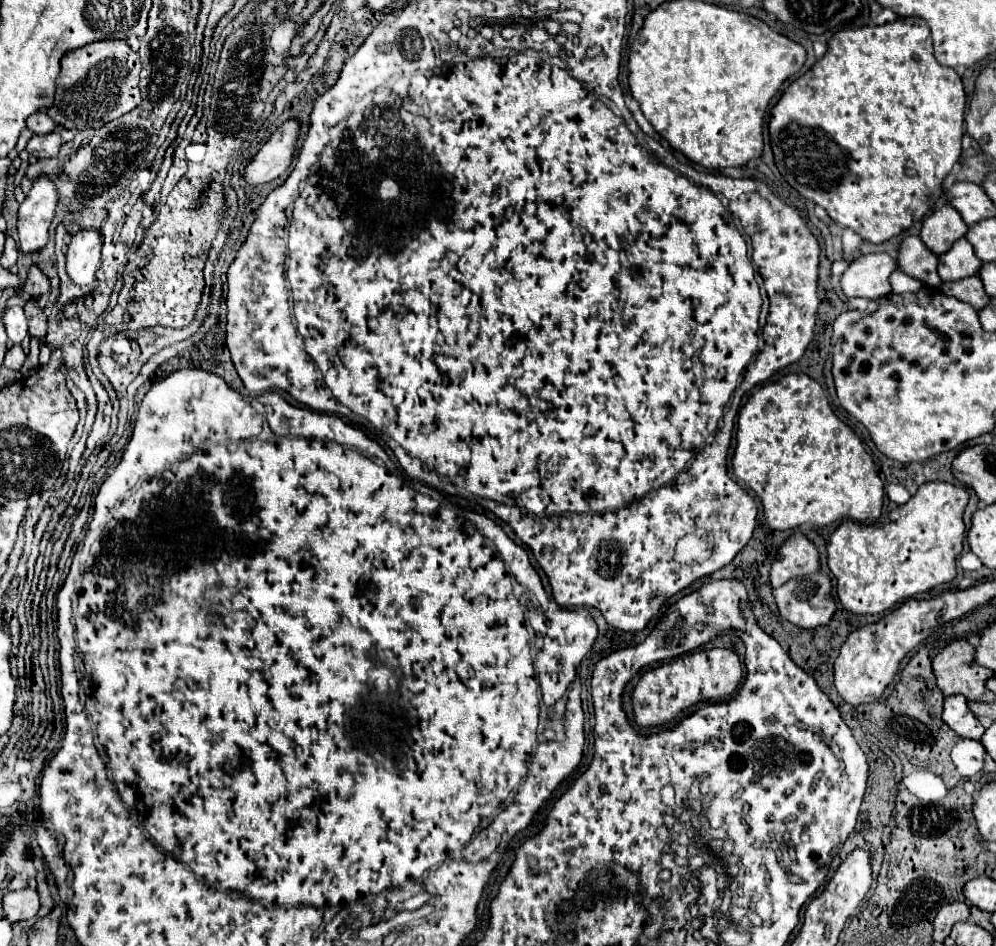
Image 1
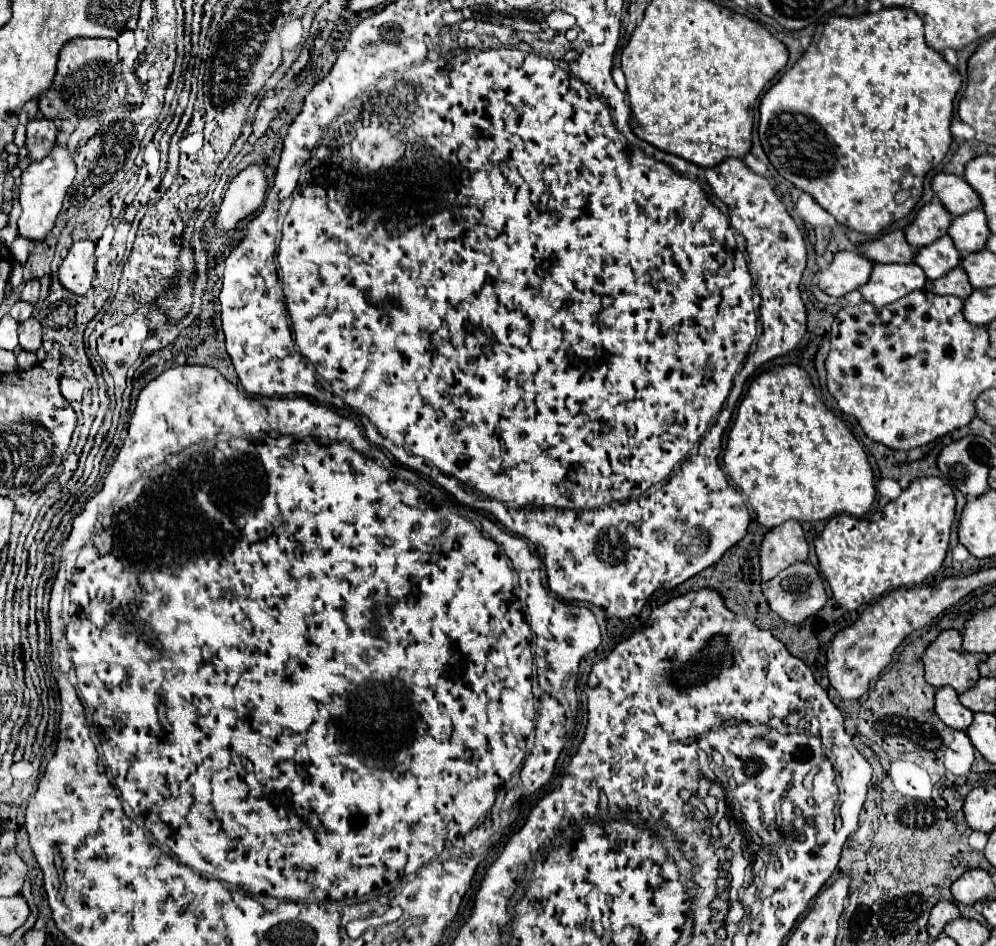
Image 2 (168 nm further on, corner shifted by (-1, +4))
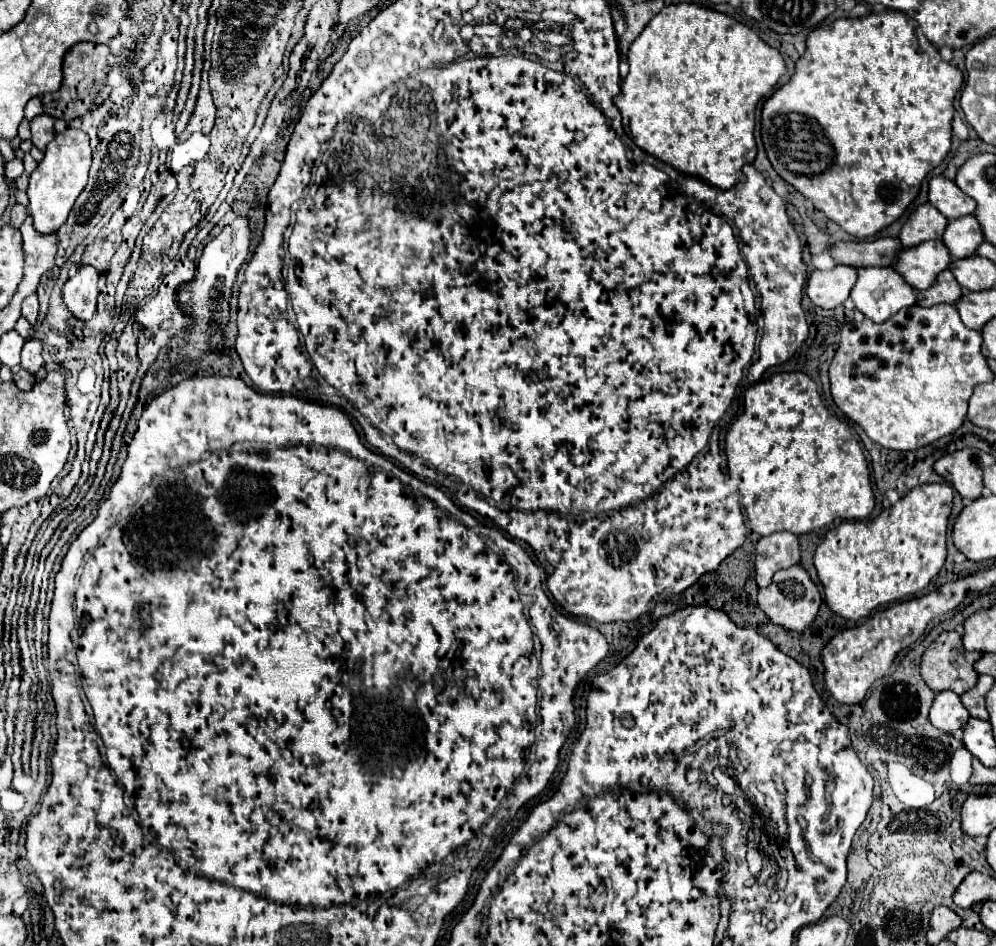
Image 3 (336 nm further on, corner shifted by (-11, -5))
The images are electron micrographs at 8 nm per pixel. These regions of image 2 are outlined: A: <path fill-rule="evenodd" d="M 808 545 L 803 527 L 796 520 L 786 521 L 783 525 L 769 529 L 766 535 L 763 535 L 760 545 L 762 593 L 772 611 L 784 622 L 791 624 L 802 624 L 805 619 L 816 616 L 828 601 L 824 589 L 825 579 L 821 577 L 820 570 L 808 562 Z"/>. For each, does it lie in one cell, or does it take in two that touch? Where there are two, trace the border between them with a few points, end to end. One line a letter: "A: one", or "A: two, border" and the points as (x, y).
A: two, border (807, 562), (796, 562), (783, 568), (772, 578), (763, 582)

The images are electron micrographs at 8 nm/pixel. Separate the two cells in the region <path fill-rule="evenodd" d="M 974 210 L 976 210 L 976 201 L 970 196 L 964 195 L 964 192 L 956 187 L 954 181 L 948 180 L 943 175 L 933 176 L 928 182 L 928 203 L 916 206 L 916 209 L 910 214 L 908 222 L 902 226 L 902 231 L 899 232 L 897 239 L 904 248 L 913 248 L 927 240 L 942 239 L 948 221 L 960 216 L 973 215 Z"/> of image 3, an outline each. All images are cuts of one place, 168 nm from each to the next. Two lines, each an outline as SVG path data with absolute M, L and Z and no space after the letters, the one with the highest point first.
M943 175L933 176L928 182L928 203L941 212L948 221L973 215L976 201L964 195L956 183Z
M929 203L916 206L907 221L897 238L904 248L913 248L927 240L942 239L948 224L946 217Z

